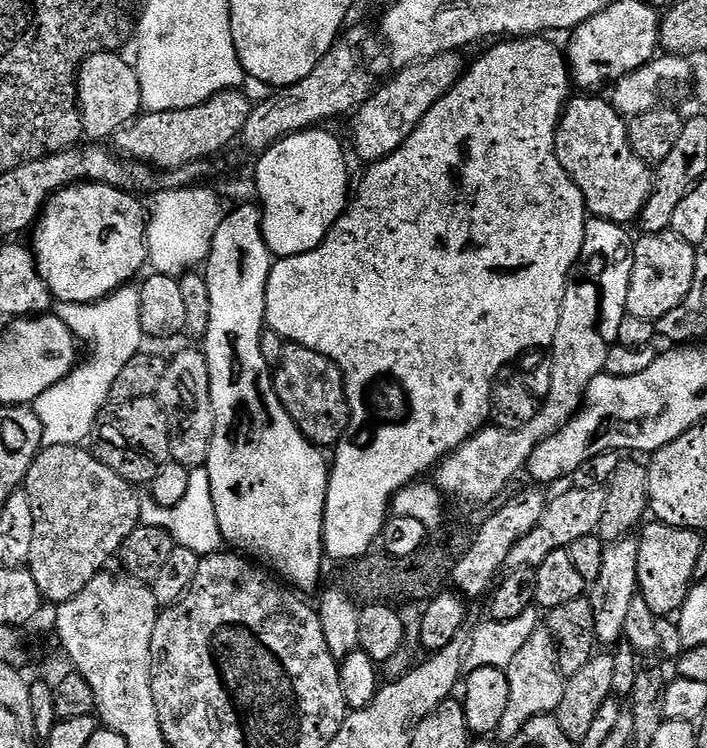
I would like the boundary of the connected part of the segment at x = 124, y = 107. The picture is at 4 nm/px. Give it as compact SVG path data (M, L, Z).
M98 52L86 58L80 68L76 84L80 121L84 123L84 136L92 142L104 142L115 137L122 128L127 128L141 115L140 83L135 67L123 60L123 55L114 52Z

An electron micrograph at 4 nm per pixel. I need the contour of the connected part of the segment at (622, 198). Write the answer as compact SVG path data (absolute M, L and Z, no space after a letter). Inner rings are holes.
M576 94L569 99L560 114L556 127L556 157L562 162L562 170L582 190L585 209L597 220L609 220L612 224L625 226L639 221L642 206L646 206L646 198L652 193L654 172L650 165L630 146L628 137L628 120L607 100L599 100L596 94Z

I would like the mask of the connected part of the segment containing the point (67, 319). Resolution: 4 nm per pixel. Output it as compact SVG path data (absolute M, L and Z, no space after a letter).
M125 286L119 288L117 292L111 292L102 300L95 300L92 304L57 303L54 315L66 324L83 347L84 344L88 347L88 360L81 359L68 373L68 376L62 378L53 388L46 390L35 400L34 407L44 427L42 430L43 447L69 447L80 444L87 436L89 439L93 435L96 420L101 410L109 403L114 380L121 373L122 368L145 347L143 344L146 343L146 337L142 330L142 318L140 317L140 288Z

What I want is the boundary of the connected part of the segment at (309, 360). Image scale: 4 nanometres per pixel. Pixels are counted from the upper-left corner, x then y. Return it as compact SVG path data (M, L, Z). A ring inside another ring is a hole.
M285 343L282 362L275 365L272 382L282 406L310 443L328 450L344 437L352 411L346 398L344 376L330 358L301 344Z

